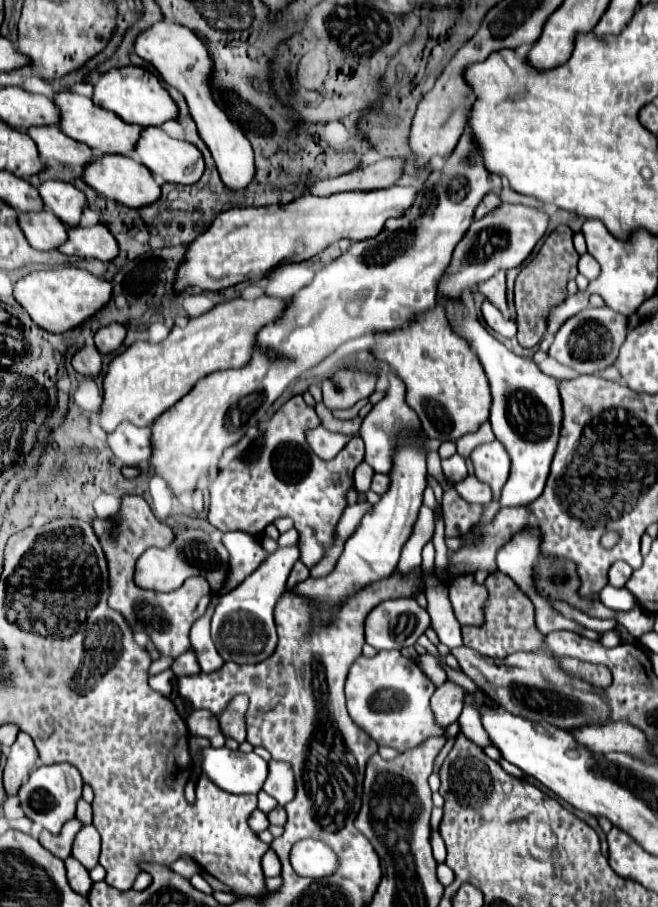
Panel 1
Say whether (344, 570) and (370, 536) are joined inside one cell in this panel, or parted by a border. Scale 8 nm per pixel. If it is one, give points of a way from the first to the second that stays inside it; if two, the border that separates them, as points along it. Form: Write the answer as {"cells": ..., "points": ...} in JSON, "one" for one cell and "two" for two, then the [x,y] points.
{"cells":"one","points":[[350,556]]}

